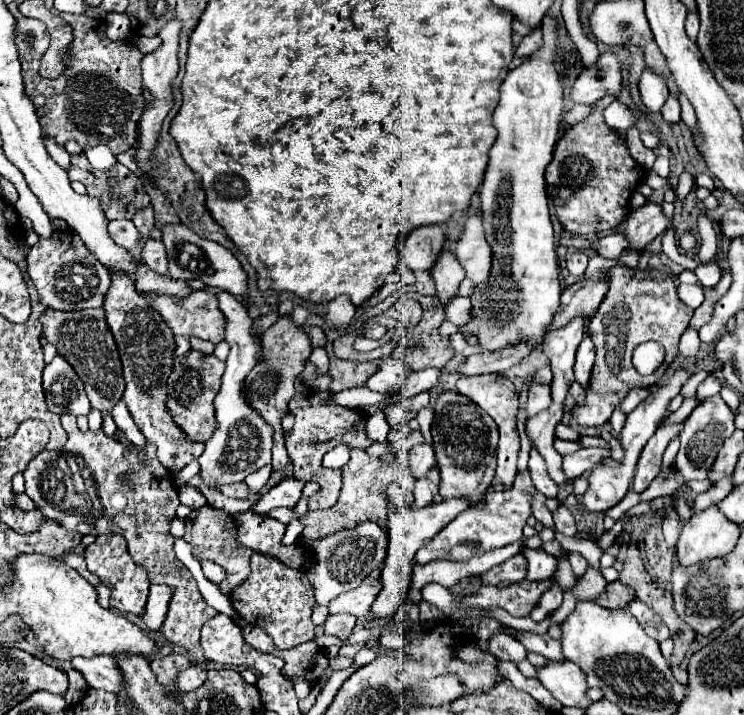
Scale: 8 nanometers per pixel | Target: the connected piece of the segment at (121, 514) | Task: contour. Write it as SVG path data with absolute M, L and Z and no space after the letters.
M64 414L60 420L68 432L68 442L60 450L42 450L30 460L24 470L26 494L46 518L60 522L68 530L80 534L122 534L132 558L148 568L152 584L160 582L174 588L162 634L168 642L184 648L198 660L198 664L178 676L180 692L192 692L206 680L206 658L200 650L200 630L206 620L216 616L216 610L204 602L190 570L172 550L174 536L170 534L168 522L180 506L178 488L174 488L170 472L156 462L156 450L152 450L152 444L146 446L148 464L140 464L136 448L132 448L130 458L124 458L124 444L108 438L102 430L88 430L82 434L76 426L76 416L72 414Z

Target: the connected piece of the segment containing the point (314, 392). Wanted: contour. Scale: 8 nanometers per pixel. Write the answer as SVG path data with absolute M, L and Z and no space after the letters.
M308 360L304 372L298 374L296 378L296 394L288 402L288 408L294 412L296 422L290 434L286 434L286 448L290 454L290 460L294 464L294 478L302 482L316 482L320 488L308 498L308 508L310 510L322 510L330 508L336 504L340 486L342 486L342 474L340 470L328 470L322 466L322 456L340 446L346 444L350 448L368 448L374 444L366 436L366 422L368 414L358 408L346 408L346 406L336 406L332 404L332 392L330 390L330 376L328 374L318 374L316 366Z

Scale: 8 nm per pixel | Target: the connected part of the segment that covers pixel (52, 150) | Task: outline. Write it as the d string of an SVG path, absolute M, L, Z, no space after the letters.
M44 137L44 144L52 159L63 169L67 170L70 166L71 156L63 146L56 143L54 138Z

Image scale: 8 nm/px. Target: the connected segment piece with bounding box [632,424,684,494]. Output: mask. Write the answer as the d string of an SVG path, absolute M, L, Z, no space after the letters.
M662 424L662 426L658 426L654 436L642 448L642 454L640 454L638 464L636 464L634 484L632 484L634 492L638 492L638 494L644 492L650 486L650 482L660 474L662 454L666 450L666 446L670 444L670 440L674 440L680 434L682 426L684 424Z

